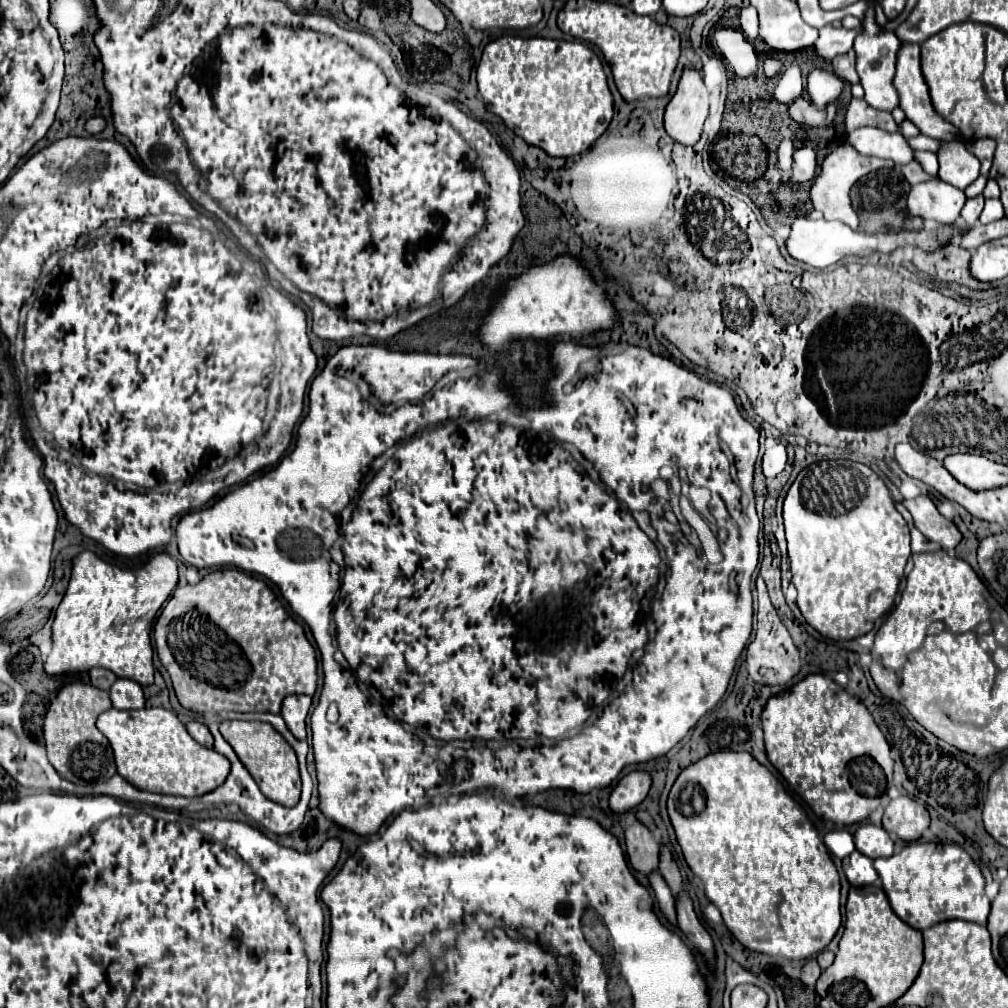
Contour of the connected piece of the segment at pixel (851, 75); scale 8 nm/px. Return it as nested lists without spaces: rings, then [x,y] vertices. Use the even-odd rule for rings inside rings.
[[[846,52],[846,54],[840,54],[832,60],[832,66],[834,66],[834,74],[842,80],[848,80],[850,84],[858,82],[858,74],[854,70],[854,52]]]

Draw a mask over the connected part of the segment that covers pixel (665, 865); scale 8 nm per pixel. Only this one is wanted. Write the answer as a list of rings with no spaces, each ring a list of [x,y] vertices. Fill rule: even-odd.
[[[660,844],[660,866],[658,866],[658,870],[666,878],[672,894],[676,896],[676,890],[682,888],[682,878],[680,878],[680,870],[678,870],[674,858],[672,858],[670,848],[664,846],[664,844]]]

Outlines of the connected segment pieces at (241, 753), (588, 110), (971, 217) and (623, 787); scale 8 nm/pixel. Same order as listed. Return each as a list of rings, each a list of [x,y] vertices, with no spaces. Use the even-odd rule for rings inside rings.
[[[224,720],[220,724],[220,734],[234,748],[240,762],[246,766],[250,776],[256,780],[262,794],[282,806],[294,806],[300,800],[300,772],[298,760],[292,746],[264,722],[244,722],[244,720]]]
[[[500,36],[486,44],[476,70],[476,80],[486,108],[492,114],[500,116],[516,136],[524,138],[528,144],[542,148],[550,156],[574,156],[584,152],[594,144],[594,140],[608,128],[612,120],[612,94],[606,84],[602,62],[588,46],[580,42],[548,40],[538,36]]]
[[[978,194],[978,196],[974,196],[974,198],[968,198],[966,204],[964,204],[964,208],[962,208],[962,220],[964,220],[968,226],[976,224],[982,208],[984,208],[984,196],[982,196],[982,194]]]
[[[632,770],[626,776],[622,776],[610,794],[612,810],[624,812],[640,804],[648,794],[650,784],[652,784],[652,778],[646,770]]]

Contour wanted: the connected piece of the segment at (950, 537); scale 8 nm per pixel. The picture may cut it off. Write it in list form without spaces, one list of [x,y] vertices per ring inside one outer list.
[[[916,496],[912,500],[902,500],[902,504],[910,510],[914,526],[930,540],[940,544],[944,550],[952,550],[962,540],[962,534],[954,526],[954,522],[946,520],[934,502],[928,496]]]

